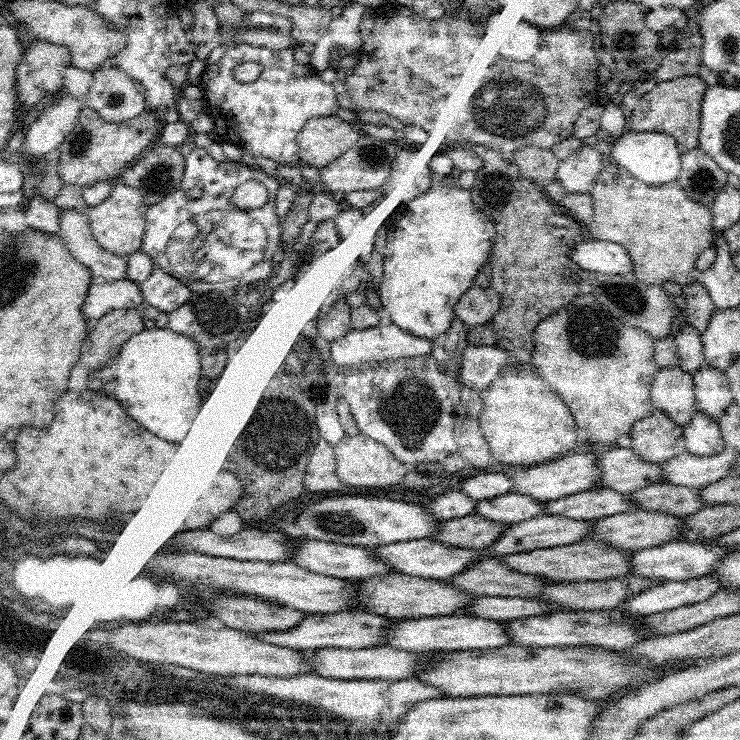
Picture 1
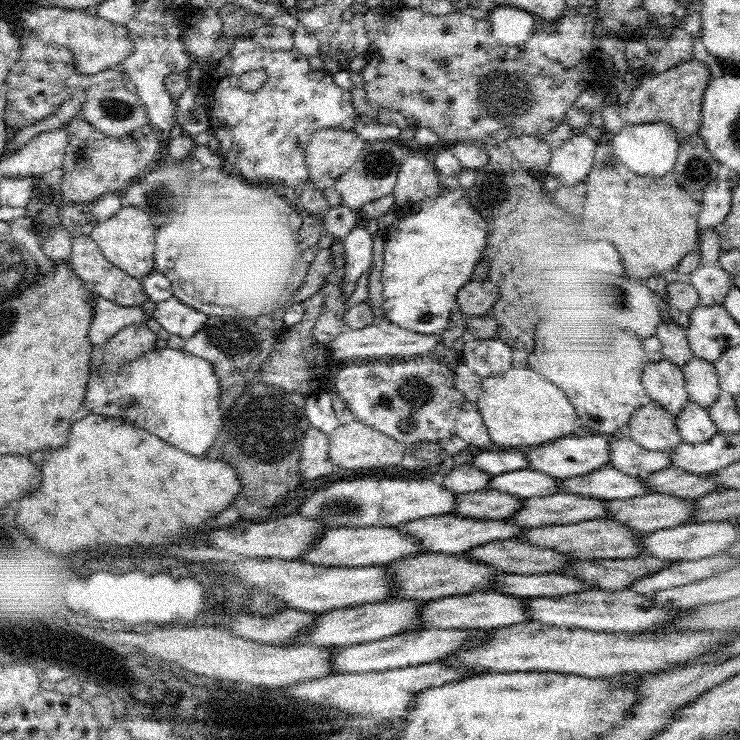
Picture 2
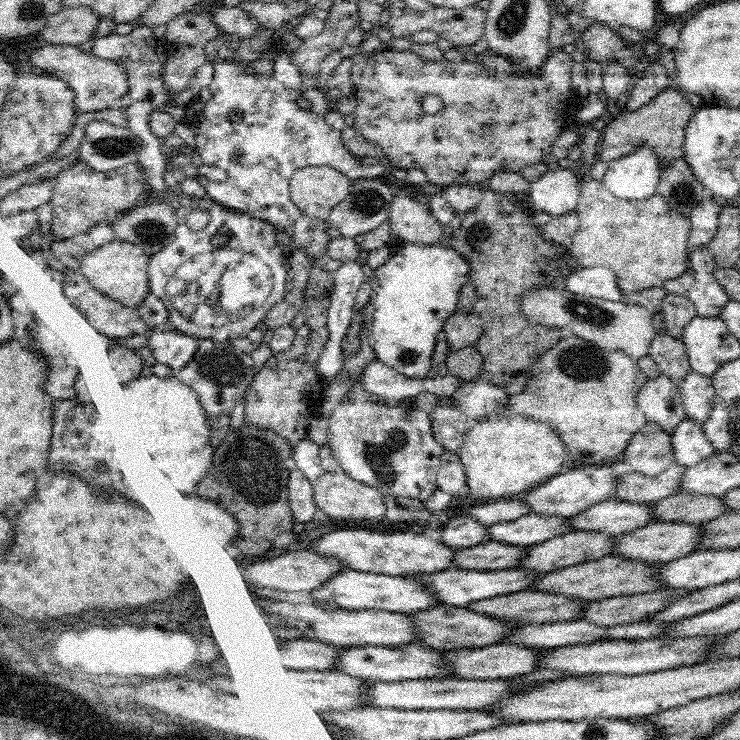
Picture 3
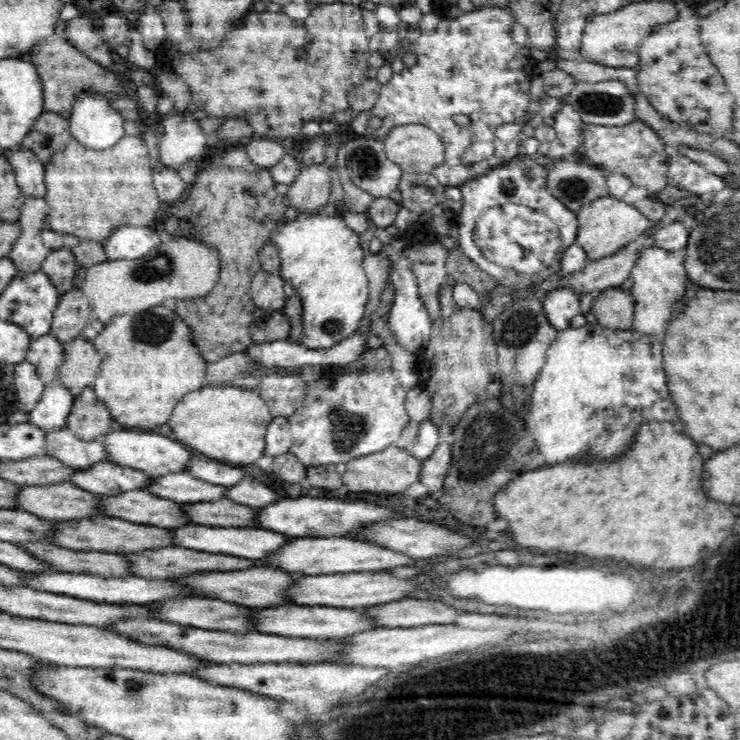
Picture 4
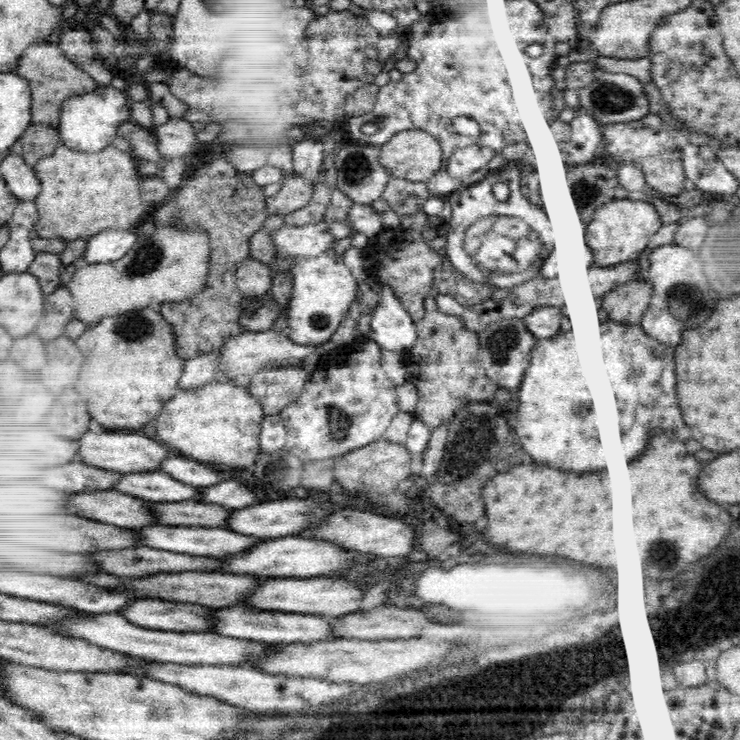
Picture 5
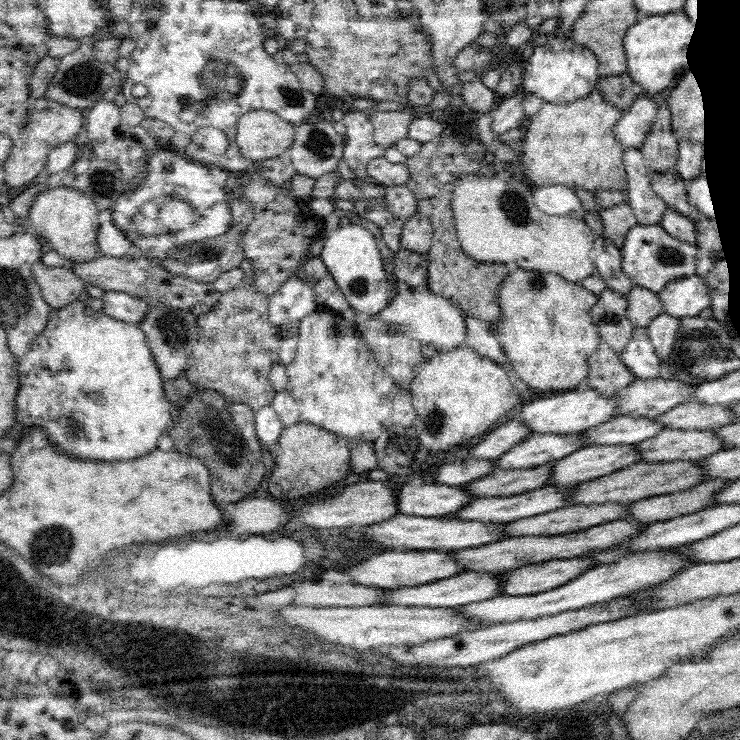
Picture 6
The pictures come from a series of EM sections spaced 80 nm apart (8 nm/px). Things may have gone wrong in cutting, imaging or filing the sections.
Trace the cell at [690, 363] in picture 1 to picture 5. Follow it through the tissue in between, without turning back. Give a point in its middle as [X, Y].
[60, 306]

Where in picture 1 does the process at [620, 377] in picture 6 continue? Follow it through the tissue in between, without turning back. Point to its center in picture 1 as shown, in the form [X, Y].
[655, 439]

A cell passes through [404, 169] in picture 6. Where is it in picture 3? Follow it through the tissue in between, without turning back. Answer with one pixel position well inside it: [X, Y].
[408, 219]

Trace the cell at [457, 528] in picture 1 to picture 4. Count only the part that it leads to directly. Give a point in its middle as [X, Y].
[226, 513]

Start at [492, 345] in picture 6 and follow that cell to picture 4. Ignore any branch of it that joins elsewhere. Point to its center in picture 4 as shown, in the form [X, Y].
[225, 371]

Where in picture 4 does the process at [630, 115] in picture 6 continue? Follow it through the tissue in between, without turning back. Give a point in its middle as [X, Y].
[31, 173]

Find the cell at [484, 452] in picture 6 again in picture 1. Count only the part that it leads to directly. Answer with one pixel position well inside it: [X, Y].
[485, 486]

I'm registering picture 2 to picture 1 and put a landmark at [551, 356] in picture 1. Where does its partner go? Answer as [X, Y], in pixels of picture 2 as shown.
[548, 352]

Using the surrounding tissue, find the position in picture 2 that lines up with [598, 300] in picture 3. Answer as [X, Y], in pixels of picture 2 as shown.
[605, 273]

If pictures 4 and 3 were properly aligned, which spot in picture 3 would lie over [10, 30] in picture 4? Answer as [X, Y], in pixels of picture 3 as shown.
[719, 75]

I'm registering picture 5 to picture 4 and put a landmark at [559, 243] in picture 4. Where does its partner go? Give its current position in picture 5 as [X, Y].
[545, 253]

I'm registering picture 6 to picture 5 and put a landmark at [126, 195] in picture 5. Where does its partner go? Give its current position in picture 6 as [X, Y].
[534, 156]

